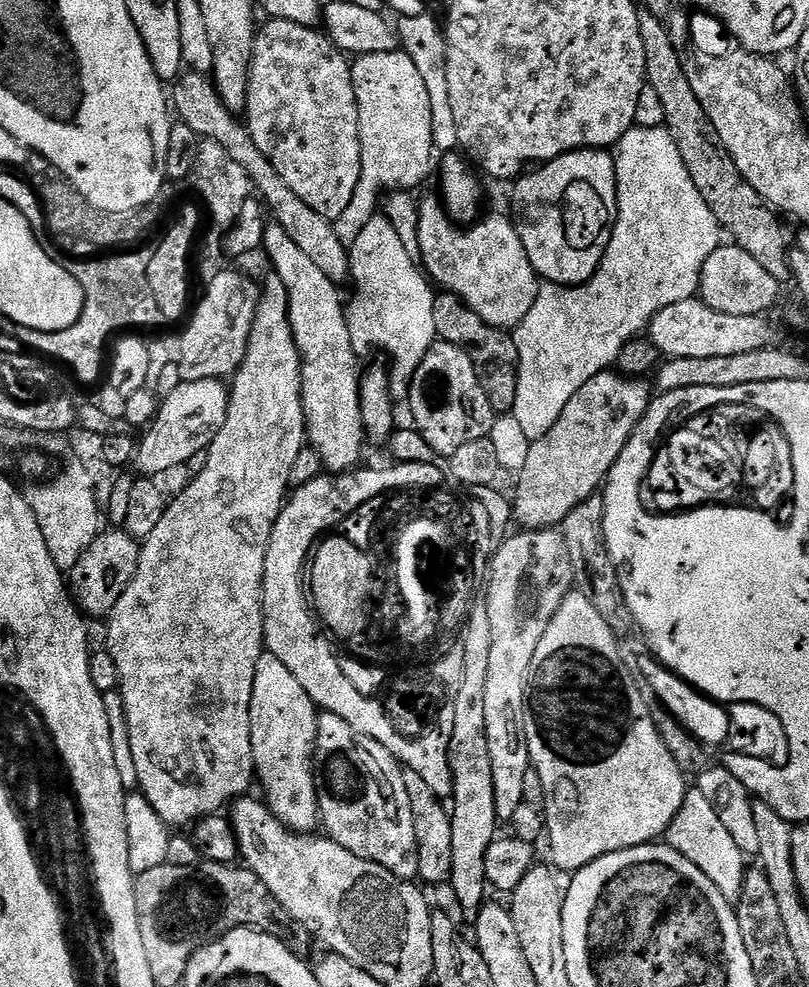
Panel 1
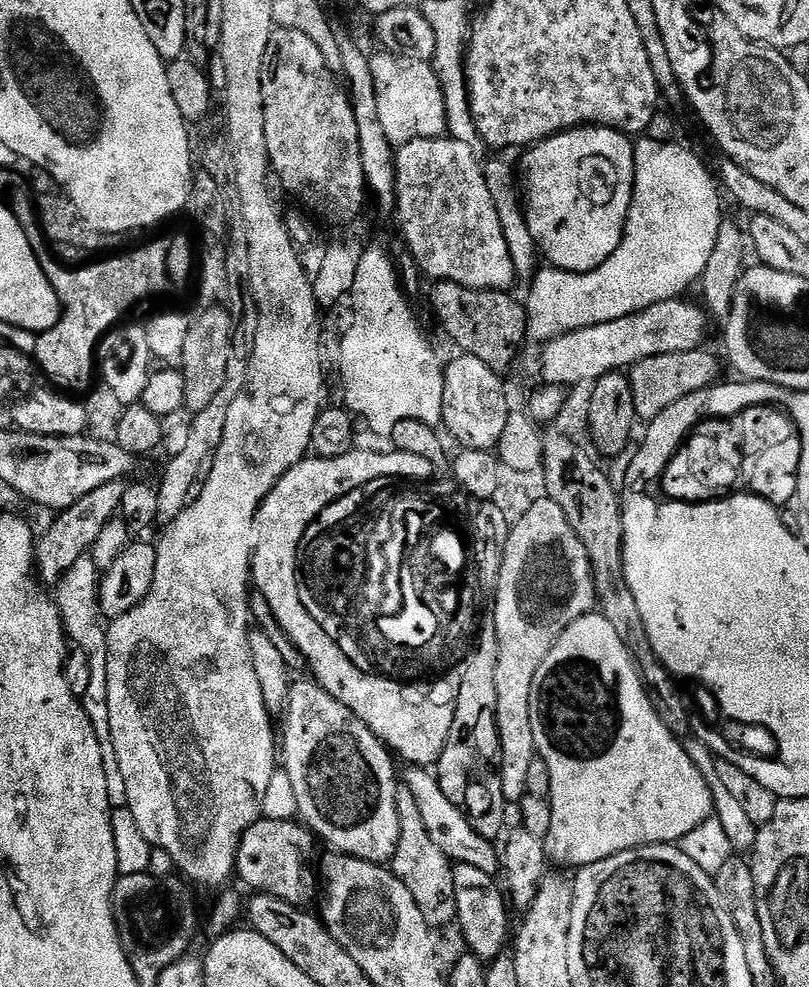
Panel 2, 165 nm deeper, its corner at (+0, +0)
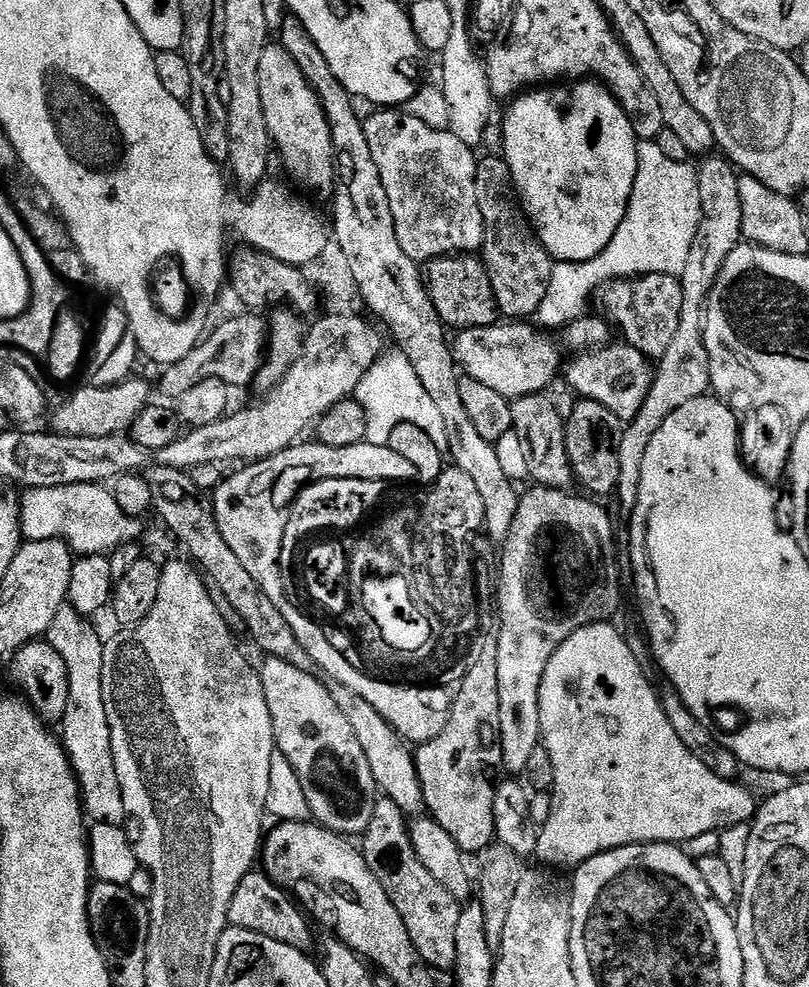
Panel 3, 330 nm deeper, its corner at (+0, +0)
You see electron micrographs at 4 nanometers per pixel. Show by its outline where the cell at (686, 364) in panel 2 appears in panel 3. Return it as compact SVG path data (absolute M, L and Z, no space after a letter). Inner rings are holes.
M612 342L603 348L584 350L573 356L576 357L569 364L567 361L566 372L568 368L568 384L577 392L575 395L606 406L617 421L633 420L652 385L653 361L623 342Z

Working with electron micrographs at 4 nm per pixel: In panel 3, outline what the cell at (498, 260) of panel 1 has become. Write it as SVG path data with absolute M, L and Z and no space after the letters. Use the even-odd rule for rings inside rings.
M376 110L369 120L363 121L366 142L370 146L370 158L374 166L378 168L378 178L382 180L382 190L386 190L386 202L390 204L390 214L394 218L394 230L398 234L398 242L402 250L411 260L423 262L433 260L439 256L455 256L457 254L476 254L484 247L484 227L482 226L482 214L478 210L478 198L476 197L476 165L478 156L476 152L465 142L460 142L458 138L447 130L434 130L426 126L426 122L421 122L419 118L414 118L407 110Z

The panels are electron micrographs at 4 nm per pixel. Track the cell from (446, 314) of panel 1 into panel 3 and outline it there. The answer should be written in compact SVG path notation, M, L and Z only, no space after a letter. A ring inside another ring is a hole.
M457 254L423 261L422 275L434 302L434 310L449 329L485 328L497 323L498 309L494 290L490 286L488 272L484 269L484 261L479 255Z

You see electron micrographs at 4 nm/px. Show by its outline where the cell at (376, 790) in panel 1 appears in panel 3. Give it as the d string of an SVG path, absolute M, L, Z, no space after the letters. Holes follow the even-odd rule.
M267 657L263 662L259 669L260 681L263 684L266 704L270 709L277 751L287 758L294 774L298 776L302 794L306 794L311 819L320 827L339 832L341 836L359 837L370 824L370 814L374 812L378 789L374 782L374 774L370 774L370 762L366 762L366 754L362 754L362 746L358 743L358 737L354 735L354 726L346 722L346 717L338 710L334 698L330 698L326 686L322 686L318 678L281 659Z

